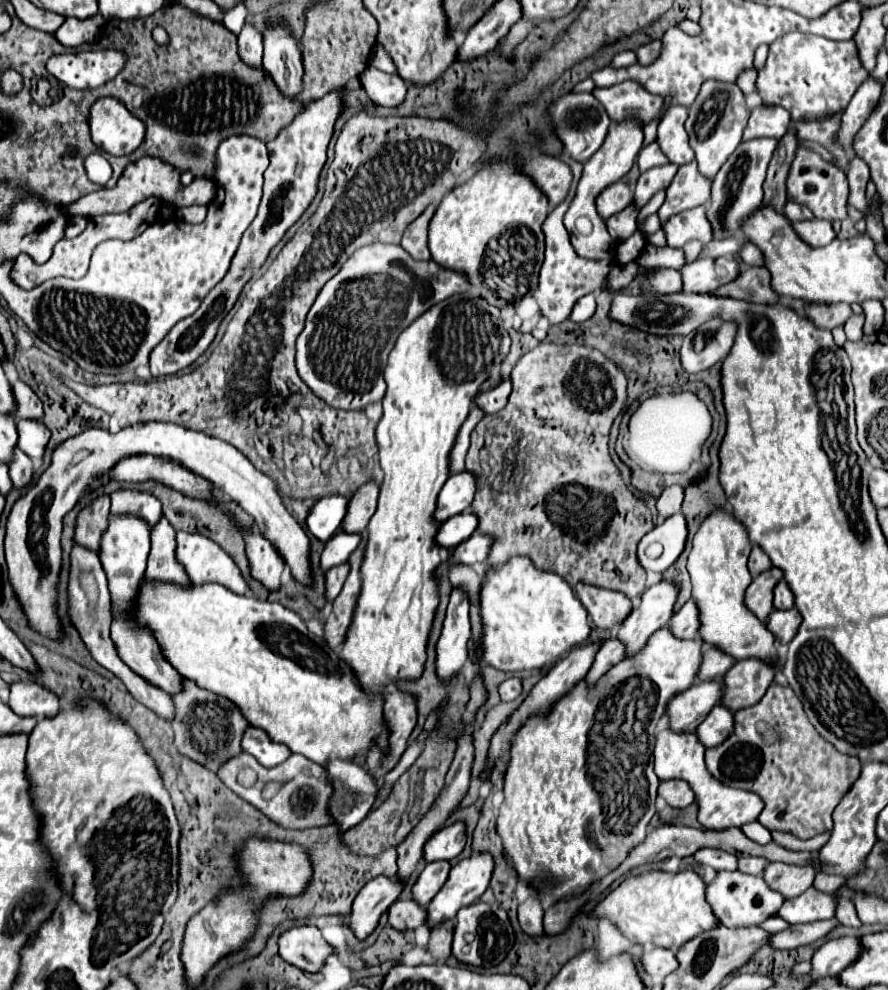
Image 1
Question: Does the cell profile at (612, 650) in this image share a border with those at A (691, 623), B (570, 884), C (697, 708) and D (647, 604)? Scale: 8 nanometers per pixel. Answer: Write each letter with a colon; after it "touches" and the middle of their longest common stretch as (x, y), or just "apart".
A: apart
B: touches (605, 672)
C: apart
D: touches (621, 643)

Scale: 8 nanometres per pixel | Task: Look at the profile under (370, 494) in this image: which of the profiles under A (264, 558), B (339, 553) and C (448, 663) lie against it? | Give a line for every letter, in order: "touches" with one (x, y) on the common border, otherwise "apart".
A: apart
B: touches (350, 532)
C: apart

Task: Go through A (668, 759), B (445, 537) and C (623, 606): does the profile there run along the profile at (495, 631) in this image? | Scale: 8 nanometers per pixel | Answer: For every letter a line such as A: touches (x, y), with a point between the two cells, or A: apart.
A: apart
B: apart
C: touches (580, 602)

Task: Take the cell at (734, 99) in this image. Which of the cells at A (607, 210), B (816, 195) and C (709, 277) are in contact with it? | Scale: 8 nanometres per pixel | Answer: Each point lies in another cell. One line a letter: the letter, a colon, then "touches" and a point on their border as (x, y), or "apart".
A: apart
B: apart
C: apart

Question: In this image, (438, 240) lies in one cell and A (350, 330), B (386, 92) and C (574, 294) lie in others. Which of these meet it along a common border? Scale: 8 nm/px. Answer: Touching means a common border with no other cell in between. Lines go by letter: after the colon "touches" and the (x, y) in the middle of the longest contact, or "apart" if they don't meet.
A: touches (453, 271)
B: apart
C: touches (541, 229)

